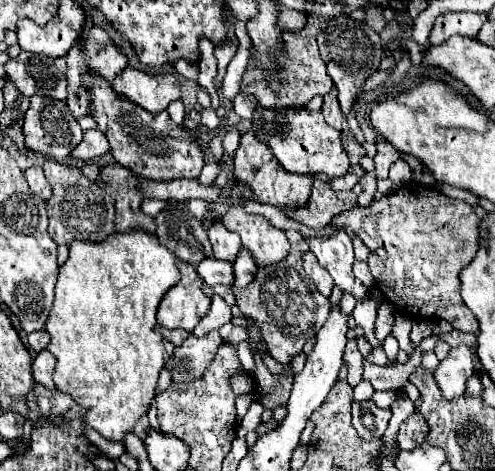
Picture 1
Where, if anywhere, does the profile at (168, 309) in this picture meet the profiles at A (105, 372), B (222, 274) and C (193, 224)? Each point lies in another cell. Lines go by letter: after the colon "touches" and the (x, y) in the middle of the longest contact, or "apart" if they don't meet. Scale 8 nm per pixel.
A: touches (168, 290)
B: touches (198, 274)
C: touches (186, 262)

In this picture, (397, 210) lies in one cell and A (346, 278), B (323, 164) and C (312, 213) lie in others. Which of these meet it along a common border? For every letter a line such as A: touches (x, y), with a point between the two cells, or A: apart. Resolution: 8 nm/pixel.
A: touches (346, 231)
B: apart
C: touches (342, 212)

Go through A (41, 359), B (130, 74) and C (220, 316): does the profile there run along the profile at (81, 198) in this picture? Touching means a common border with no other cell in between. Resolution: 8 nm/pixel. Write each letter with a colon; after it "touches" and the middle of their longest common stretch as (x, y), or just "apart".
A: apart
B: apart
C: apart

